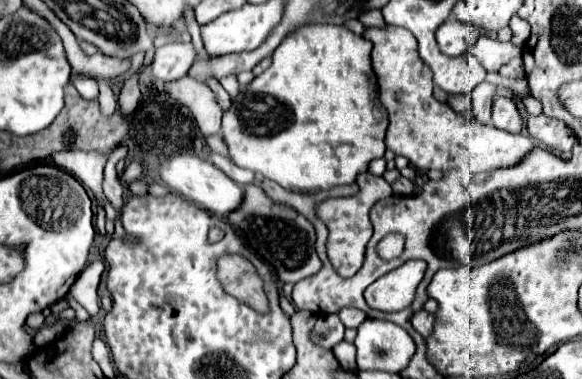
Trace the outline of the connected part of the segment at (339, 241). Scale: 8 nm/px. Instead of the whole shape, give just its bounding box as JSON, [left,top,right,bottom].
[317,171,393,277]

